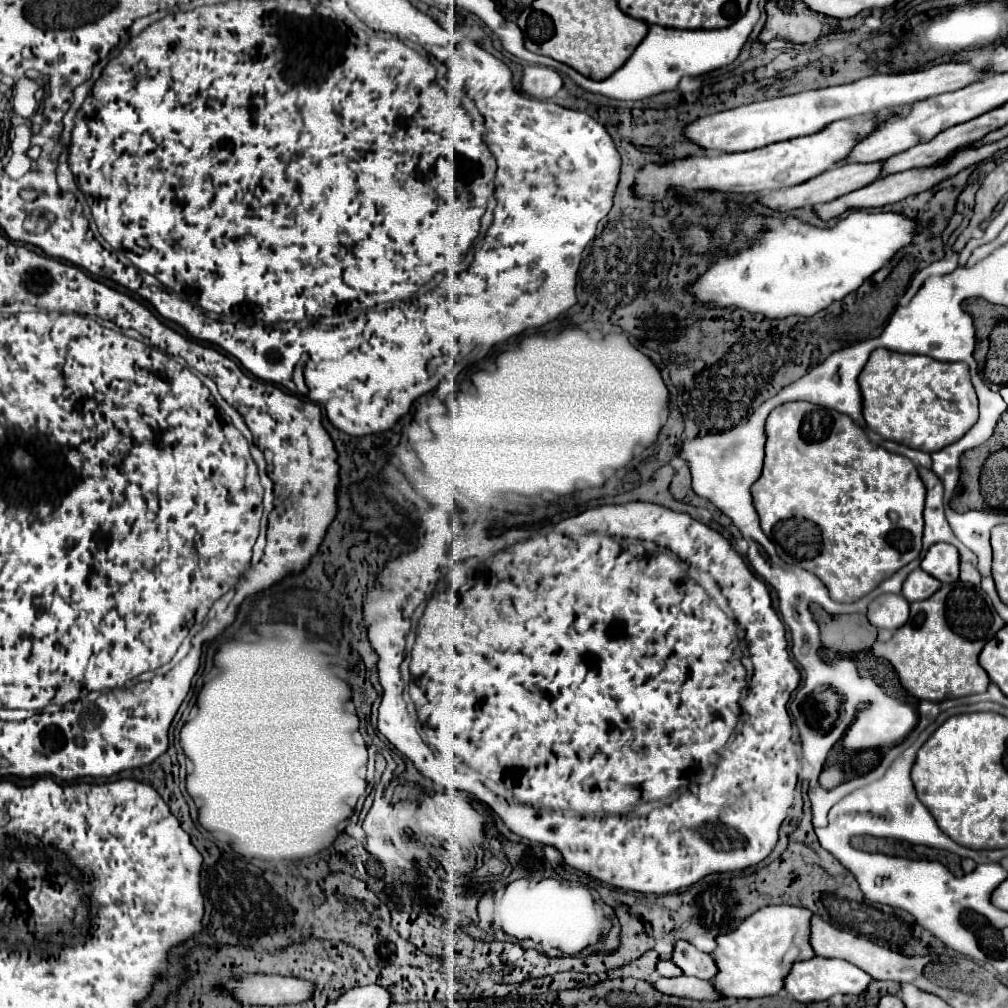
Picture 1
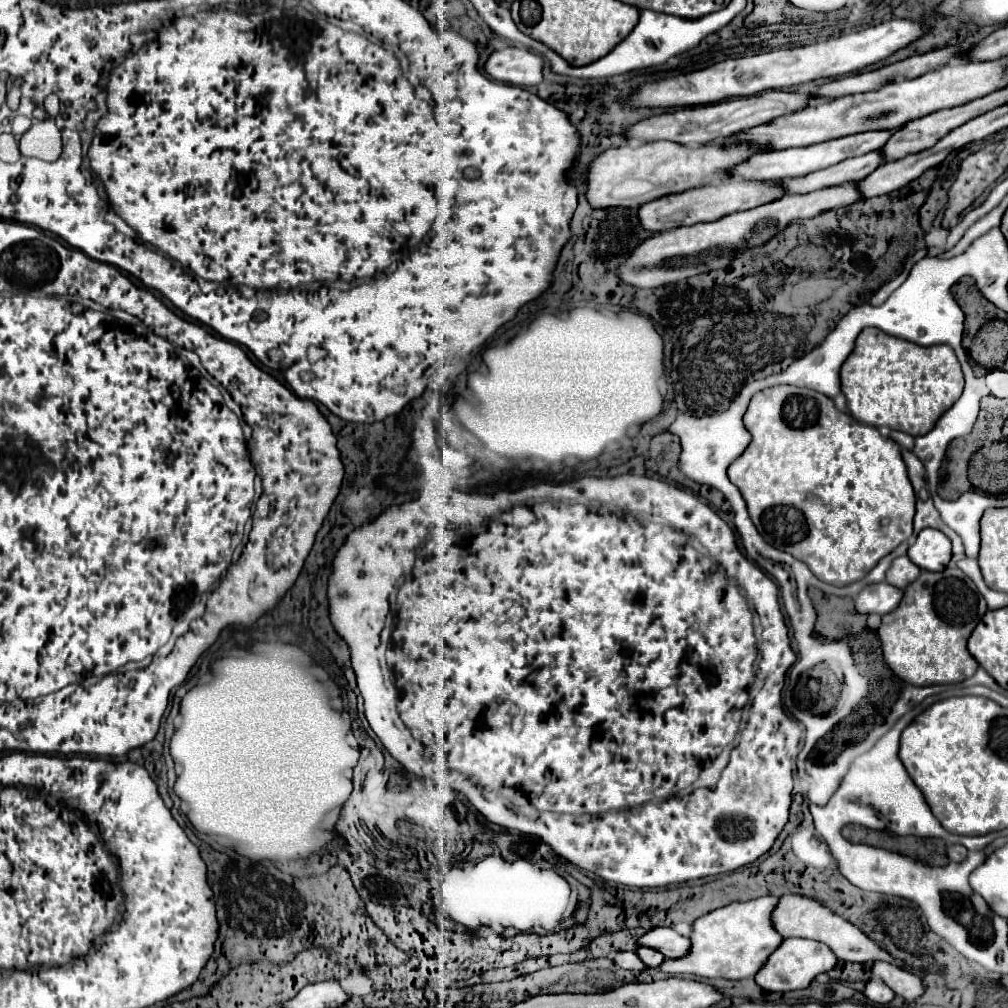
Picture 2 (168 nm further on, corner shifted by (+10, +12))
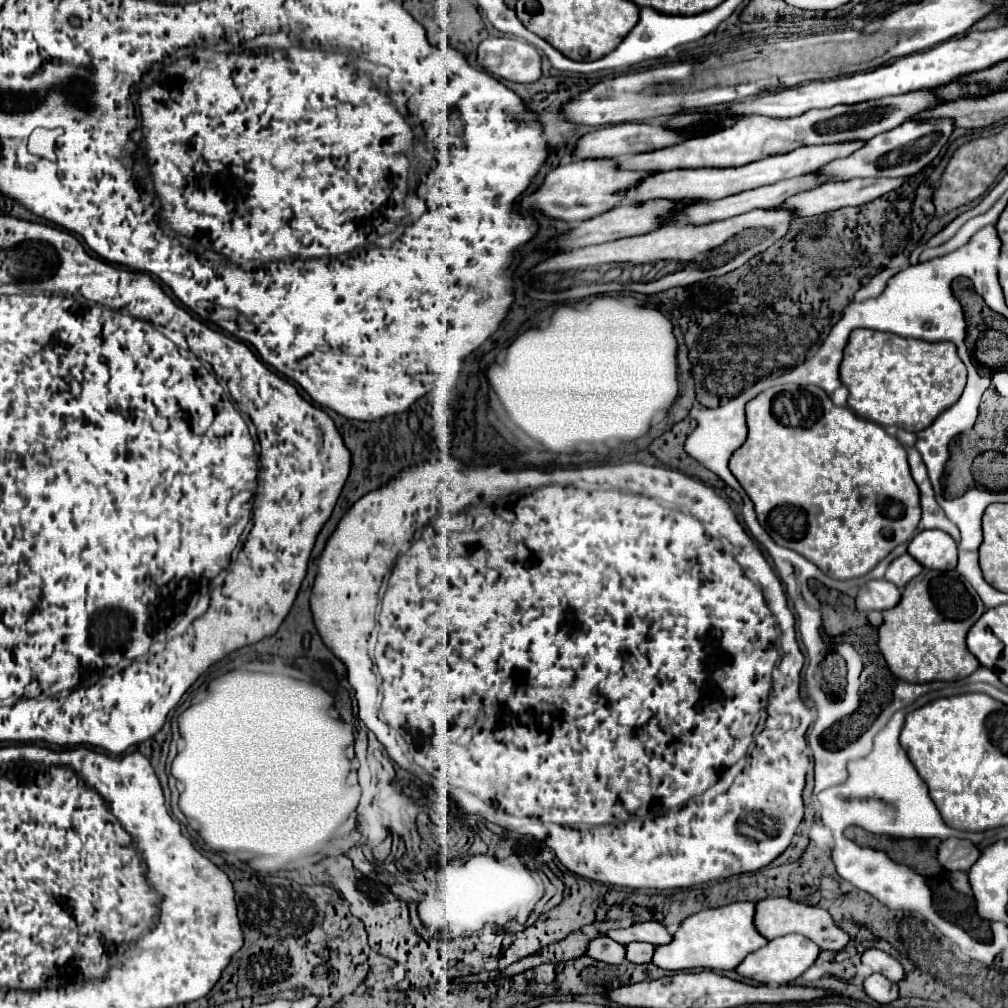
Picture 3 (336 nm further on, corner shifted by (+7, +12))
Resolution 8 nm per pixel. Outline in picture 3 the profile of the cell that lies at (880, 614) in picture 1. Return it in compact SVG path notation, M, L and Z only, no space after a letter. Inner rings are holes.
M886 579L868 581L860 587L856 597L858 611L886 611L890 607L896 607L900 601L900 591L894 587L894 583Z

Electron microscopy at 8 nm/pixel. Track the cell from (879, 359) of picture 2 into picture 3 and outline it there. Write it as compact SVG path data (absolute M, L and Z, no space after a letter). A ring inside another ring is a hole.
M854 329L844 349L840 381L848 387L848 407L882 427L896 425L918 433L948 407L952 407L966 385L966 367L960 361L954 343L904 339L894 333L874 329Z

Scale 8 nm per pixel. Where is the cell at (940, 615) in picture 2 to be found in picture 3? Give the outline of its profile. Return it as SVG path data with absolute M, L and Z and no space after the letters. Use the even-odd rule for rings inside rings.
M924 569L918 577L914 577L902 591L902 599L896 607L884 611L884 623L880 625L880 641L878 647L890 667L890 671L908 681L908 683L928 683L928 681L960 681L976 671L980 665L978 659L966 647L966 635L970 627L980 619L986 611L980 595L974 591L966 579L962 579L954 571L932 571Z

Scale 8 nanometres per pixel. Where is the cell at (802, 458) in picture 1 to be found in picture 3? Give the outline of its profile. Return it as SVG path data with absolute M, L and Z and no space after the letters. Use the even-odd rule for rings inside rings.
M778 385L762 391L746 405L748 439L730 459L732 475L752 499L758 521L774 543L800 553L838 581L864 577L894 547L908 541L920 521L920 493L910 475L906 451L892 437L898 431L896 425L880 427L856 417L848 409L848 395L845 386L833 393L832 401L814 385Z

